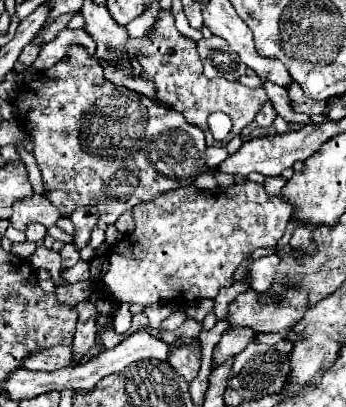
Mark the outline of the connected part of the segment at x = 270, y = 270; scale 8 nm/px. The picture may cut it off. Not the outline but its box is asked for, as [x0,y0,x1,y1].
[250,254,280,292]

